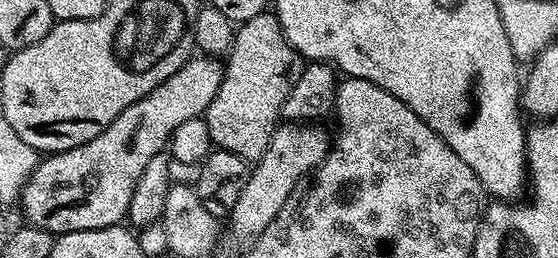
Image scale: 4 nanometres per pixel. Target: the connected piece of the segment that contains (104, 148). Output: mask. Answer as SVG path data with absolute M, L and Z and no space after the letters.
M192 55L169 79L165 79L149 95L137 99L97 139L64 153L52 153L38 162L21 196L27 212L26 224L62 235L73 231L89 231L118 225L129 211L133 187L145 175L145 167L153 155L168 148L173 131L194 117L203 117L213 95L221 87L224 62L214 56Z

